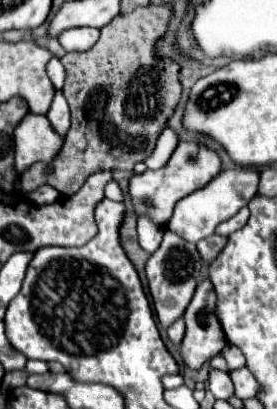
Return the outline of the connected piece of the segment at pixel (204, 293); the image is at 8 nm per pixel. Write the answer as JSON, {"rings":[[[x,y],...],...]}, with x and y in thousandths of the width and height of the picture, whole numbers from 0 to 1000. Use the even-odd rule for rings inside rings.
{"rings":[[[740,677],[661,770],[675,809],[653,839],[653,868],[661,883],[697,902],[718,902],[747,878],[798,863],[819,839],[805,800],[769,765],[776,756],[783,716],[755,677]]]}

